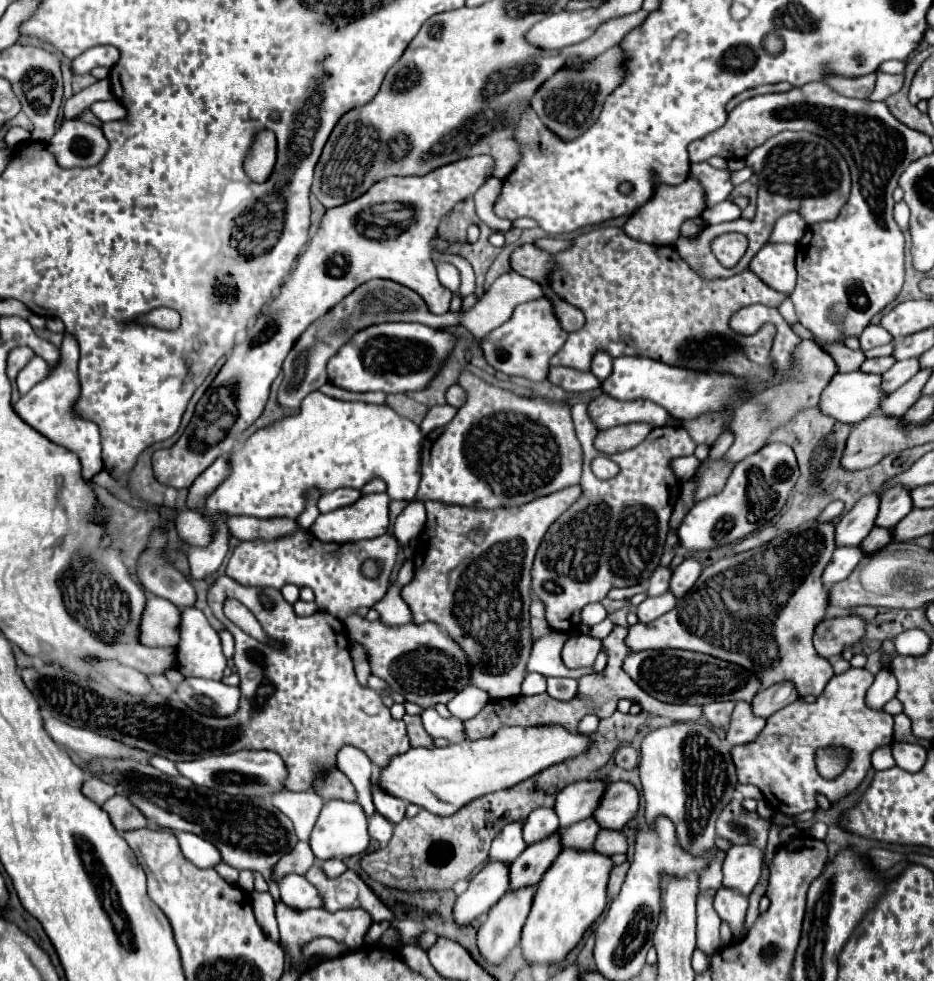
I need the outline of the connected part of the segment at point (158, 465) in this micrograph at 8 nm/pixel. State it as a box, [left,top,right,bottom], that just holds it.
[153,157,493,489]

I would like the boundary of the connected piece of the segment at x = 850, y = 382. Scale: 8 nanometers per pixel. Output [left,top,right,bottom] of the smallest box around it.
[819,371,883,425]

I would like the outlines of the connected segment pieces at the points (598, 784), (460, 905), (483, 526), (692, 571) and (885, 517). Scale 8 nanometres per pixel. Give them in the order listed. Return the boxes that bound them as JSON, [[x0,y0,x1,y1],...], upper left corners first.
[[555,781,605,827],[453,863,509,927],[401,485,581,699],[669,557,703,599],[875,487,911,529]]

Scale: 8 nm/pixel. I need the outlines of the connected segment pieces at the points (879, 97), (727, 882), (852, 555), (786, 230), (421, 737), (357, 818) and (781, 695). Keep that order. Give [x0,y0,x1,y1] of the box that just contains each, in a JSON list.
[[871,73,903,101],[723,845,763,895],[821,547,863,589],[769,213,807,245],[403,715,433,747],[311,799,369,861],[751,683,799,719]]

